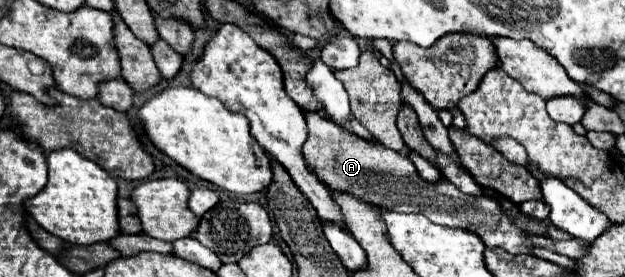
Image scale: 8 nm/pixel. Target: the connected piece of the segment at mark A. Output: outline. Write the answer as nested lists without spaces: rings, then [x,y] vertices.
[[[307,112],[305,118],[309,138],[303,144],[303,156],[311,172],[327,188],[345,190],[383,210],[419,212],[435,224],[475,232],[487,248],[503,248],[509,254],[531,254],[531,250],[535,248],[535,244],[531,242],[533,232],[519,228],[515,224],[515,218],[505,214],[505,210],[499,206],[497,198],[487,194],[479,198],[463,194],[455,184],[447,182],[447,178],[441,178],[439,182],[427,182],[417,174],[413,162],[401,152],[383,148],[383,144],[379,142],[373,142],[371,150],[369,140],[363,140],[357,134],[335,126],[335,122],[323,118],[317,112]]]

